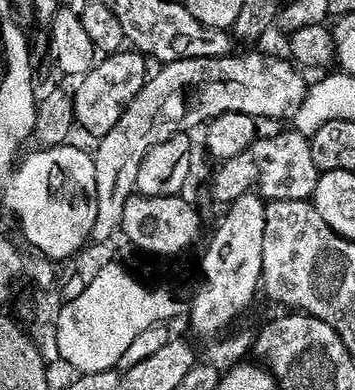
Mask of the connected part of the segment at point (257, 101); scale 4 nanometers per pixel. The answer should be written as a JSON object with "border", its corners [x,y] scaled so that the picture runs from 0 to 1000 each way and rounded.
{"border":[[[679,141],[642,151],[530,151],[468,162],[454,185],[434,190],[408,215],[408,226],[369,259],[369,269],[346,290],[335,321],[301,341],[270,369],[273,387],[262,397],[268,413],[268,474],[273,477],[273,564],[265,572],[259,621],[296,623],[321,600],[338,595],[346,567],[346,536],[358,515],[386,485],[392,431],[403,426],[403,403],[437,372],[459,372],[459,362],[482,362],[482,351],[544,341],[552,326],[575,328],[614,305],[620,295],[704,295],[710,305],[803,305],[834,297],[854,269],[873,215],[845,192],[851,185],[811,149],[777,151],[769,141]]]}

